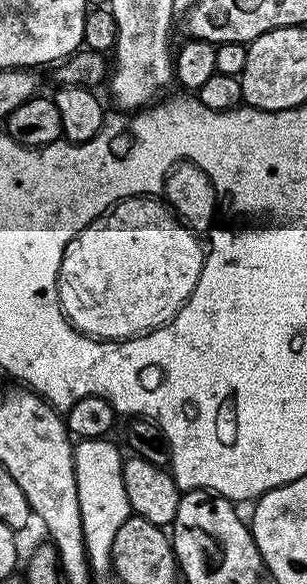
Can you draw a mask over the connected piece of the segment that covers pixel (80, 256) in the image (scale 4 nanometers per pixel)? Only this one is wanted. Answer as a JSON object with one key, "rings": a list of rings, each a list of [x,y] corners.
{"rings":[[[138,196],[135,198],[125,198],[118,202],[116,206],[100,214],[91,224],[80,227],[77,234],[65,246],[65,251],[59,254],[59,272],[57,273],[57,295],[61,301],[61,311],[65,313],[69,323],[76,330],[83,334],[88,334],[91,338],[102,340],[124,340],[135,338],[142,334],[148,334],[151,330],[158,330],[161,326],[167,325],[172,318],[183,308],[183,304],[191,296],[195,284],[199,280],[199,272],[203,268],[207,257],[206,251],[201,251],[201,242],[194,231],[185,227],[185,223],[173,213],[172,209],[164,201],[153,196]]]}

